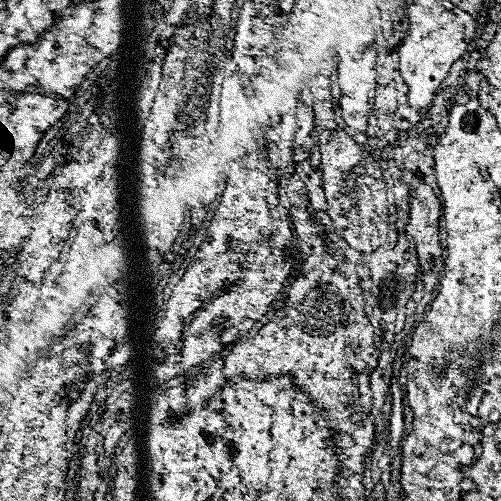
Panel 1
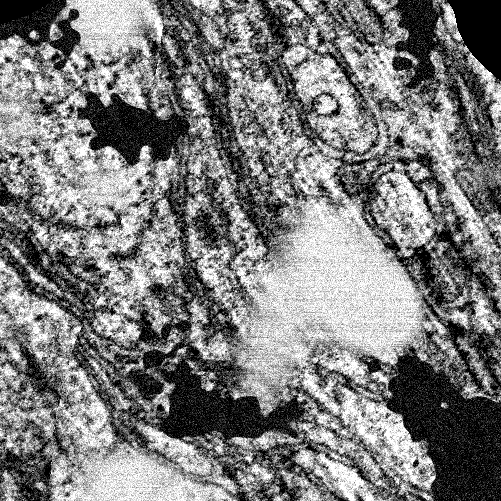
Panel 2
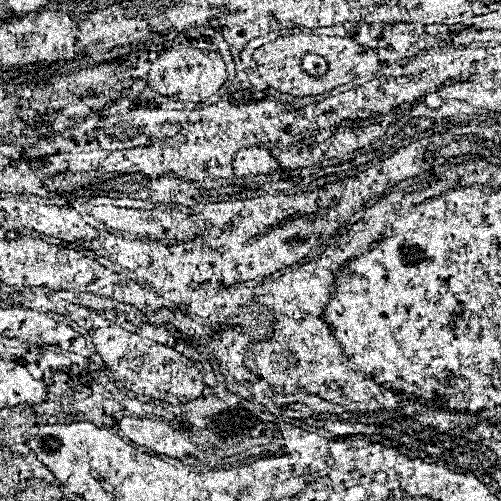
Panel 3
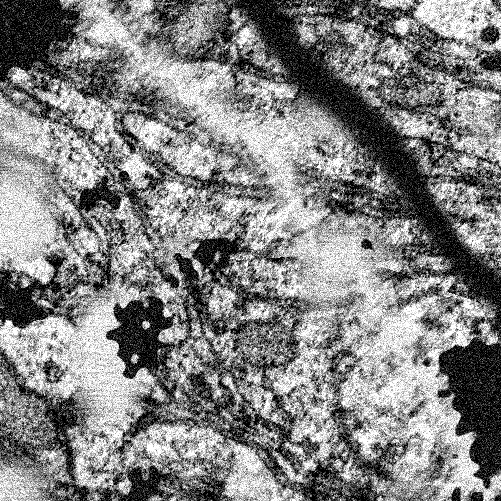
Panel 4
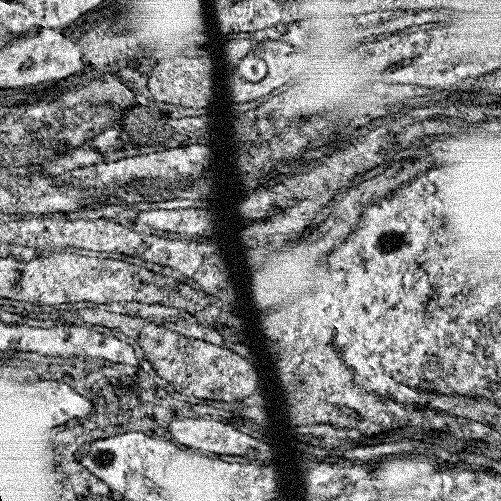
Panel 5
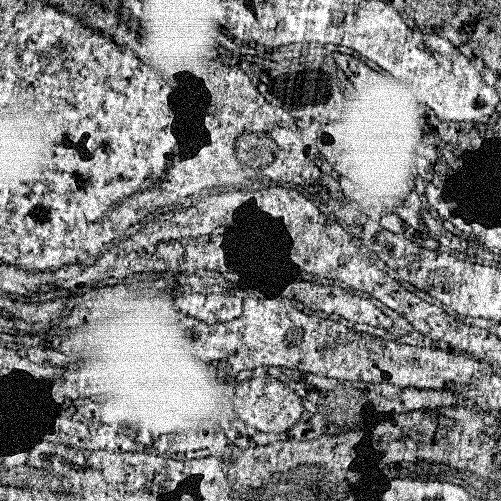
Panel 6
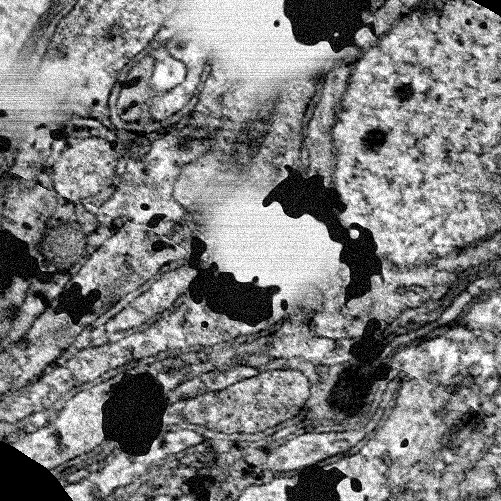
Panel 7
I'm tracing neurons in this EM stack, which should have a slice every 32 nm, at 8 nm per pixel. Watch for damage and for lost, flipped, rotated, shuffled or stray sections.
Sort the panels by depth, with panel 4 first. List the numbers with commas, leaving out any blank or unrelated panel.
4, 2, 1, 3, 5, 7, 6

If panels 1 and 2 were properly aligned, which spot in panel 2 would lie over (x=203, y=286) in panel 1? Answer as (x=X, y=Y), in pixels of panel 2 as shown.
(x=246, y=247)

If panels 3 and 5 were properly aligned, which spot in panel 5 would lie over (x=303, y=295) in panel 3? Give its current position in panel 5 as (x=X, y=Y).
(x=314, y=322)

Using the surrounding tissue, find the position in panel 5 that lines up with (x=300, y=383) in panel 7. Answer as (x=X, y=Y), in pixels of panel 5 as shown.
(x=250, y=379)

